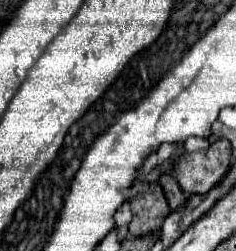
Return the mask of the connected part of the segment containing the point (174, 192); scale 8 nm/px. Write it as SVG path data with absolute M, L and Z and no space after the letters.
M160 174L160 186L162 186L162 190L164 190L164 194L166 194L166 198L168 198L168 204L170 204L170 208L172 210L176 210L178 206L182 206L184 204L184 192L180 190L180 186L178 186L178 182L174 180L174 176L172 174Z

